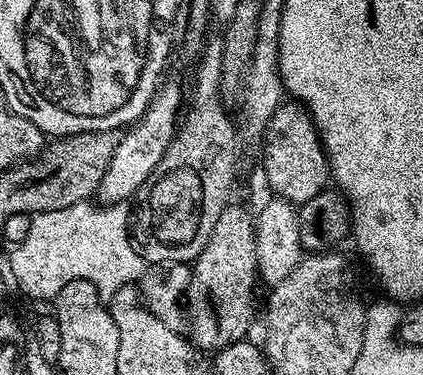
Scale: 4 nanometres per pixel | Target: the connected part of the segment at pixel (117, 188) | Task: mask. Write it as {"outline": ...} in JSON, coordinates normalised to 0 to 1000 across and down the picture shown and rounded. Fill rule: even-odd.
{"outline":[[[392,216],[371,232],[371,248],[352,272],[338,309],[284,360],[272,416],[239,483],[234,528],[241,541],[293,541],[312,531],[357,459],[385,427],[395,395],[404,387],[423,344],[423,307],[433,293],[433,251],[414,221]],[[421,301],[421,304],[418,304]]]}

